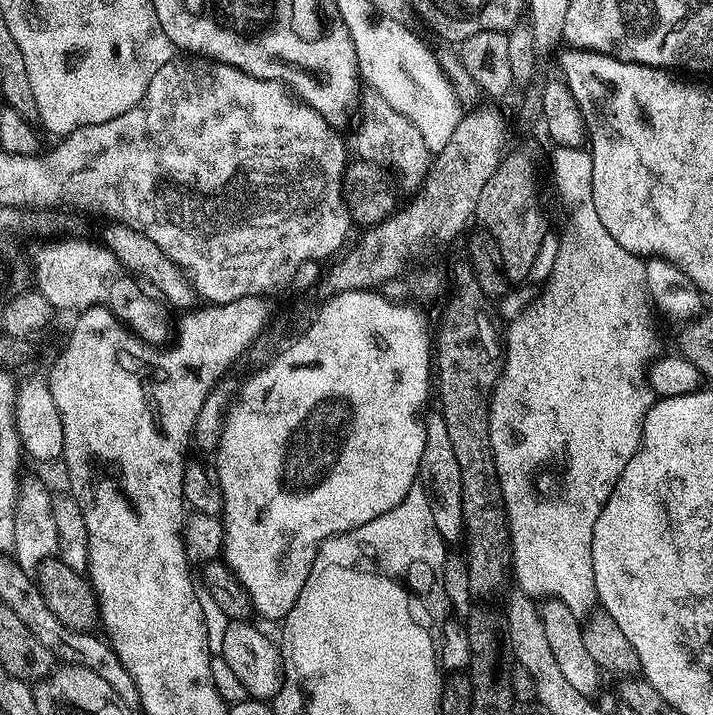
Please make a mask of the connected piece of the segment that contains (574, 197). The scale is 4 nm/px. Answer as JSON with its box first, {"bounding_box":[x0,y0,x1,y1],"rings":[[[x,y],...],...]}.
{"bounding_box":[488,147,657,599],"rings":[[[553,147],[552,152],[552,172],[556,175],[556,192],[569,204],[572,209],[568,212],[568,224],[572,227],[572,233],[569,234],[568,240],[564,240],[560,244],[560,240],[556,234],[550,234],[546,238],[542,238],[542,246],[538,250],[538,255],[534,258],[534,266],[530,266],[528,271],[528,280],[548,280],[544,284],[544,289],[541,292],[535,293],[532,303],[527,304],[522,310],[522,314],[518,314],[518,318],[514,318],[508,325],[508,340],[506,336],[506,347],[503,349],[502,355],[504,358],[504,369],[500,372],[500,380],[496,384],[496,389],[492,392],[492,402],[488,405],[488,417],[490,418],[490,442],[494,450],[494,458],[496,459],[496,469],[500,475],[500,485],[502,486],[502,494],[504,495],[504,507],[508,509],[508,530],[512,537],[512,558],[514,561],[514,576],[520,579],[519,591],[525,596],[533,598],[554,598],[562,599],[564,596],[596,596],[590,592],[596,592],[594,580],[584,580],[584,544],[592,544],[594,542],[594,522],[598,522],[598,514],[602,510],[602,506],[606,506],[606,502],[610,498],[610,494],[614,490],[614,486],[618,482],[618,478],[622,478],[622,470],[626,470],[626,462],[630,462],[630,458],[634,458],[634,454],[640,448],[640,439],[644,433],[644,419],[646,414],[652,409],[654,403],[654,393],[649,384],[649,367],[653,361],[657,359],[656,352],[656,320],[654,315],[654,305],[652,299],[648,296],[646,290],[646,270],[644,269],[644,260],[641,257],[635,256],[630,250],[626,250],[622,246],[618,246],[618,242],[614,242],[614,238],[610,238],[610,234],[606,231],[606,226],[602,226],[602,221],[598,218],[598,210],[594,210],[594,190],[592,189],[592,175],[594,174],[594,162],[592,161],[591,151],[587,147],[583,148],[561,148]]]}

